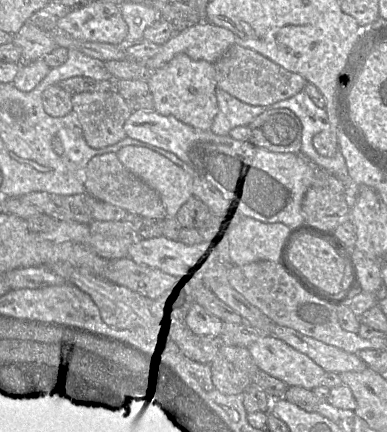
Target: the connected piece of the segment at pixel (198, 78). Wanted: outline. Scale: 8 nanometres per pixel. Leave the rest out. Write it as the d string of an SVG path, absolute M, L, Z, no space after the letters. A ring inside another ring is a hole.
M178 54L146 78L153 98L153 110L162 115L172 115L184 124L200 130L210 130L218 113L214 64L205 60L192 60Z

